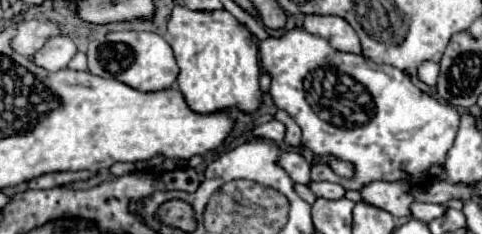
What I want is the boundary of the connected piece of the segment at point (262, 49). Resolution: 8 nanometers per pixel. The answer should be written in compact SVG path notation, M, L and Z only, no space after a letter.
M305 29L287 31L283 37L267 37L259 43L259 57L263 69L271 73L271 97L279 109L285 109L303 131L303 145L311 153L331 153L339 159L351 161L357 167L355 177L343 179L335 175L329 167L313 167L313 181L339 183L345 189L361 191L375 181L407 181L411 187L429 185L431 167L445 163L447 151L453 147L455 133L459 127L459 113L453 105L435 99L433 95L417 89L409 75L391 67L377 65L363 55L335 51L327 39L307 33Z

